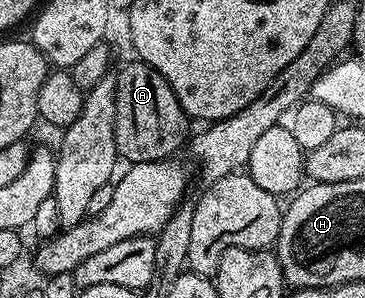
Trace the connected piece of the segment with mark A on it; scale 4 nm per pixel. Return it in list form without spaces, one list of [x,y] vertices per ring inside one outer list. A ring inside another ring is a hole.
[[[131,59],[115,77],[117,119],[115,120],[115,142],[120,158],[127,163],[136,161],[165,161],[188,140],[187,112],[177,103],[173,87],[153,67],[144,61]]]

